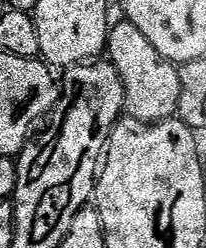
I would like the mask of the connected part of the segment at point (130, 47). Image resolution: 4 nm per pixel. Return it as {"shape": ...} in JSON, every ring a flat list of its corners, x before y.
{"shape":[[123,19,116,20,108,32,105,53,124,84,126,116,153,125,156,121,170,121,178,114,181,79,176,62,165,60,157,47,145,49,145,35,137,27,123,29]]}

